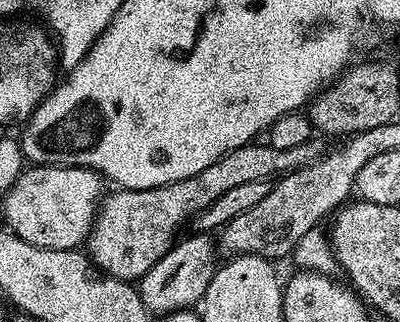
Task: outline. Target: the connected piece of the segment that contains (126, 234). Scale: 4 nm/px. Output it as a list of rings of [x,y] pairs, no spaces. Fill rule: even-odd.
[[[255,140],[249,146],[241,146],[228,152],[216,164],[208,164],[204,172],[196,172],[196,176],[188,176],[188,180],[176,180],[160,188],[147,190],[115,189],[115,194],[107,193],[103,197],[98,215],[94,218],[94,227],[88,239],[88,257],[99,270],[111,278],[119,278],[128,283],[141,280],[143,276],[174,247],[179,237],[178,229],[189,223],[212,200],[224,196],[228,188],[236,188],[240,184],[249,184],[251,180],[270,182],[289,171],[300,169],[323,157],[324,147],[317,140],[299,144],[297,148],[272,148]]]

